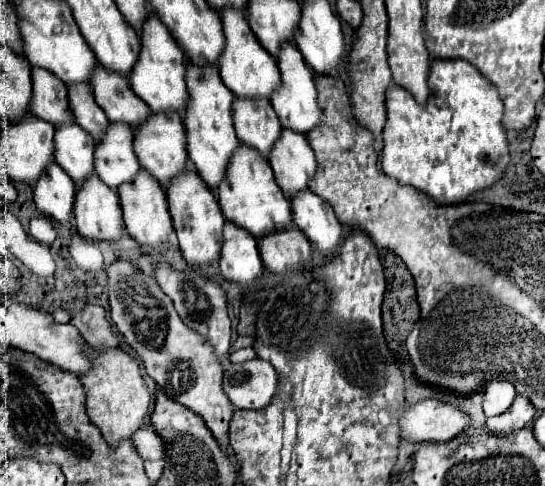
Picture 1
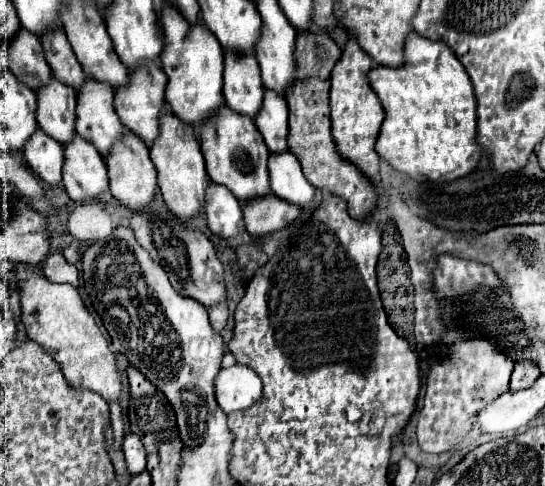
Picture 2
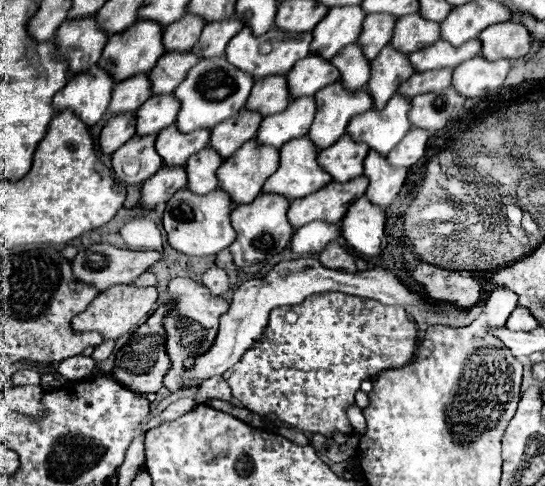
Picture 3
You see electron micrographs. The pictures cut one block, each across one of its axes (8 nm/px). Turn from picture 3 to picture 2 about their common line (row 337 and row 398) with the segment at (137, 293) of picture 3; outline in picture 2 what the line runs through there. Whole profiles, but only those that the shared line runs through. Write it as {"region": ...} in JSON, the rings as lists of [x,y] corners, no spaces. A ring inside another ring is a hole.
{"region":[[[26,264],[18,266],[18,278],[22,292],[22,322],[28,338],[50,350],[72,388],[92,390],[106,402],[120,402],[122,378],[116,368],[116,358],[94,318],[86,310],[78,290],[72,284],[50,282],[46,276],[34,274]]]}

